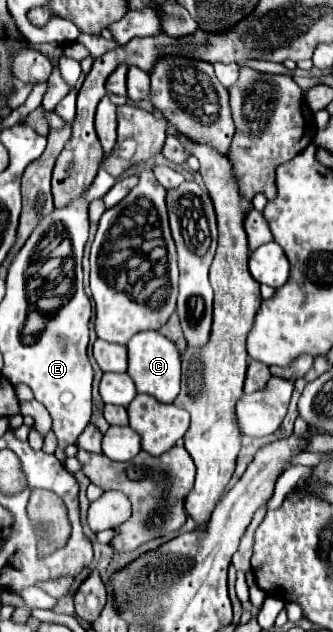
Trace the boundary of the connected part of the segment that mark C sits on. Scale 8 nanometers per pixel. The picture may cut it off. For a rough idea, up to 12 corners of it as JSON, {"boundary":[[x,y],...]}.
{"boundary":[[160,332],[128,344],[128,376],[138,394],[174,402],[178,348]]}

